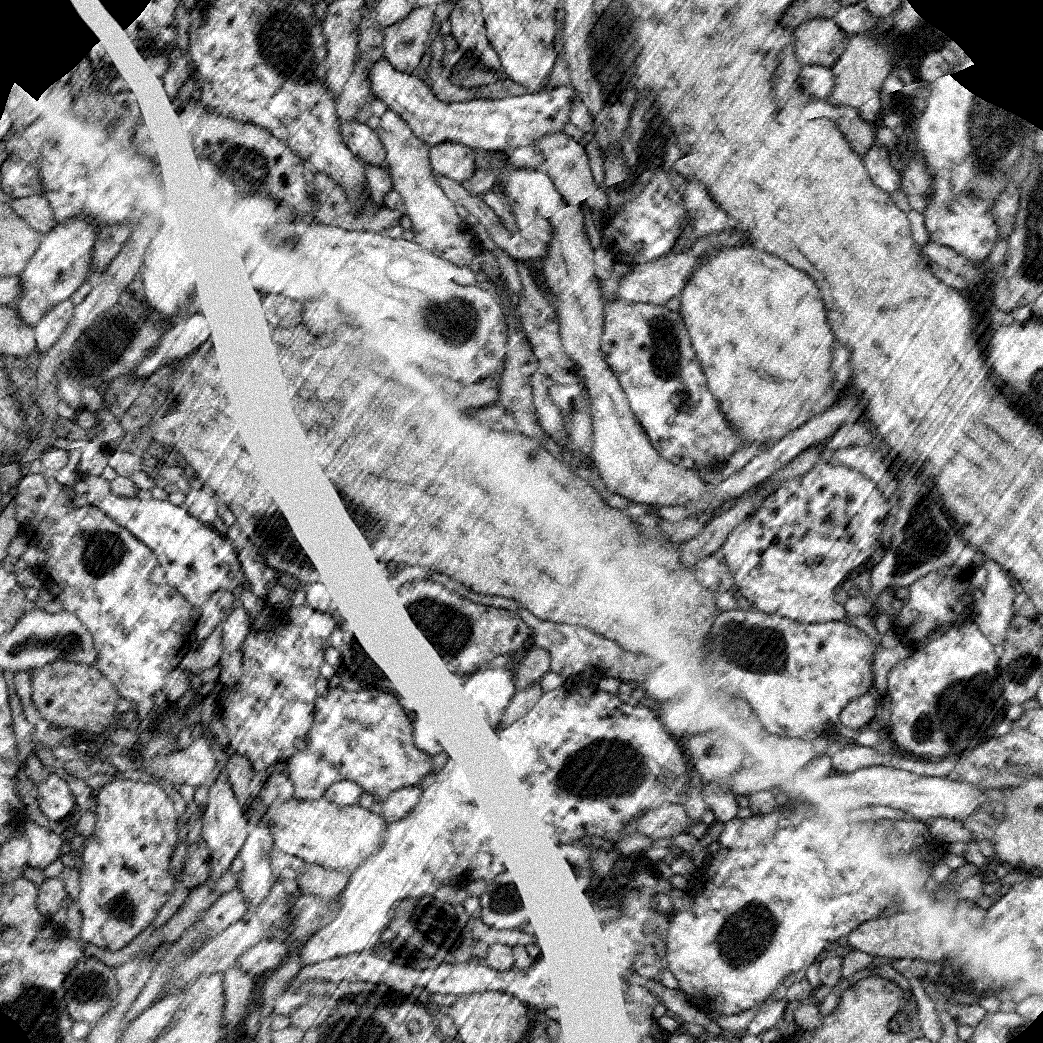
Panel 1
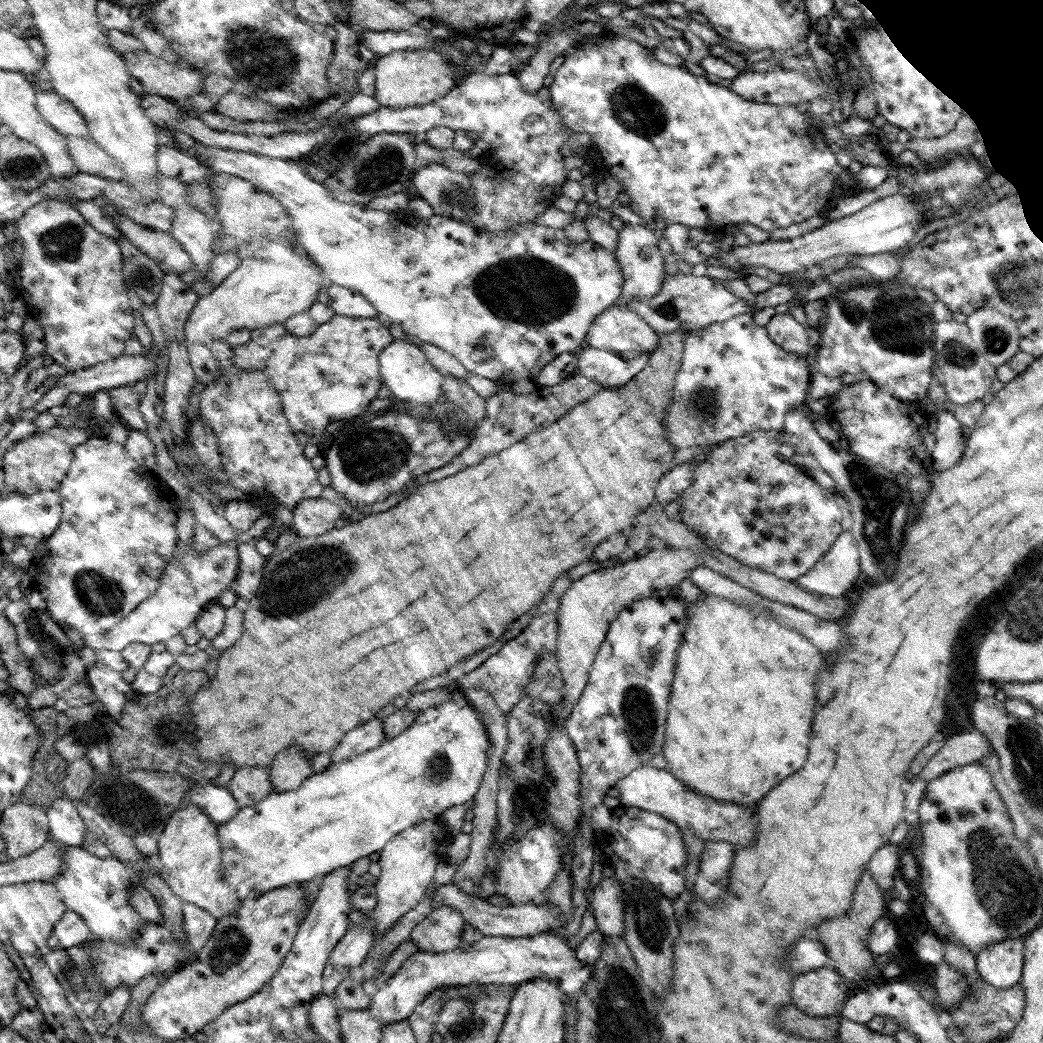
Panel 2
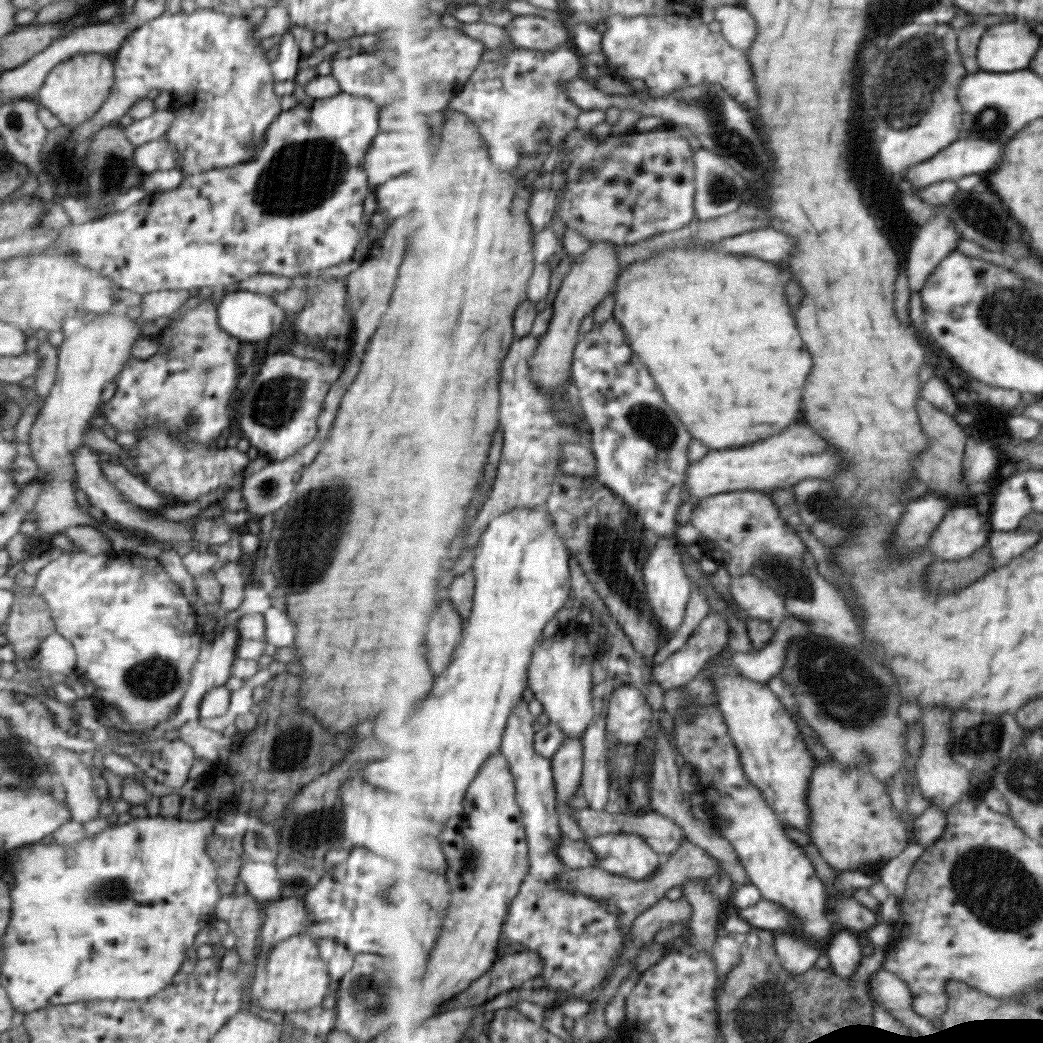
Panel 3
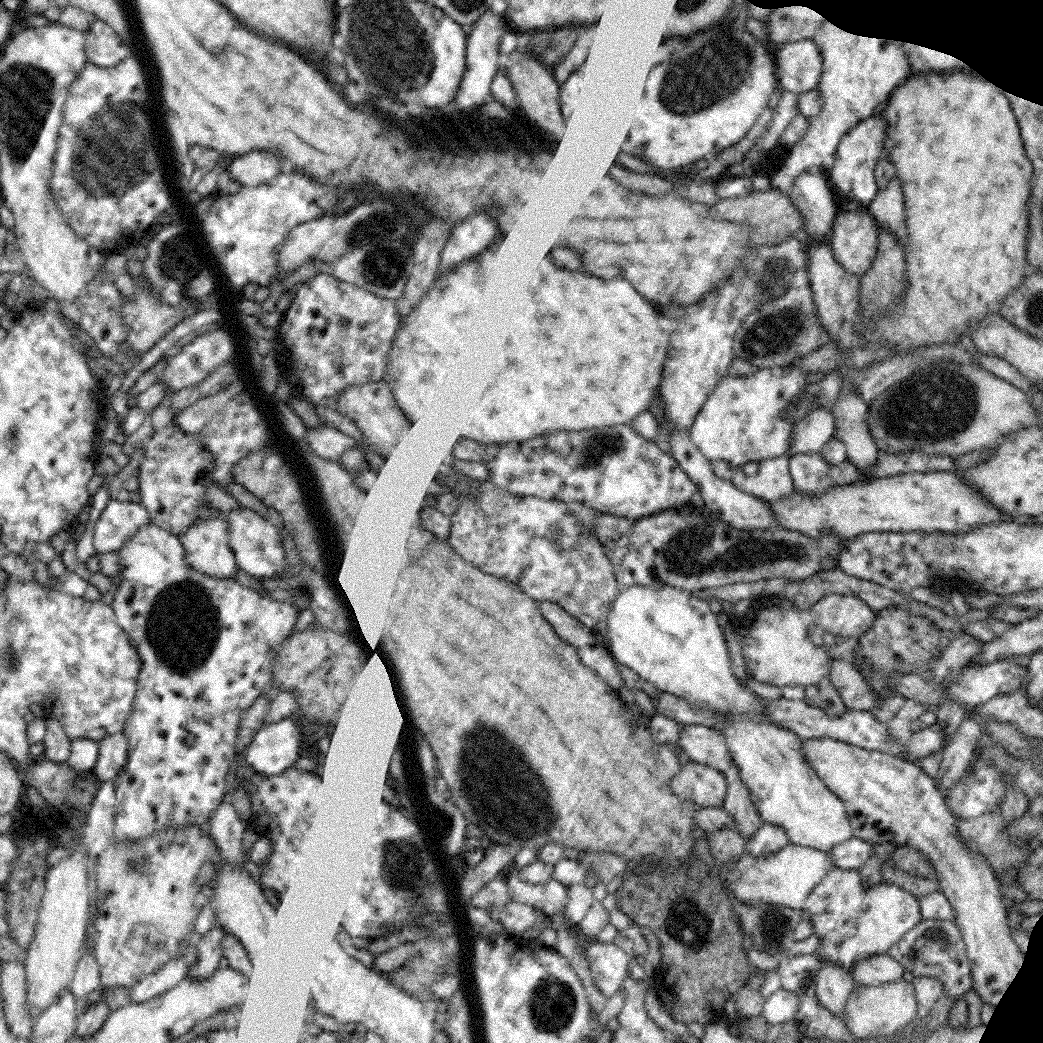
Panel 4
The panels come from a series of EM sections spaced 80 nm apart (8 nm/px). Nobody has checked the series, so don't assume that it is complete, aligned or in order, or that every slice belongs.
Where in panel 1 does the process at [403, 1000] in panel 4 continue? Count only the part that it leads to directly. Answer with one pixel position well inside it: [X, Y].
[322, 828]

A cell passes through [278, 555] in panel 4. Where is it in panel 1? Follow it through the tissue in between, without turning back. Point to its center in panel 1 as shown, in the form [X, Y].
[797, 678]

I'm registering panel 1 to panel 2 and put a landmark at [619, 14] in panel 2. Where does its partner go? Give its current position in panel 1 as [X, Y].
[748, 1027]

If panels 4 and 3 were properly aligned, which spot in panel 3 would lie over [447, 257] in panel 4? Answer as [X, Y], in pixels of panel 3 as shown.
[757, 235]

